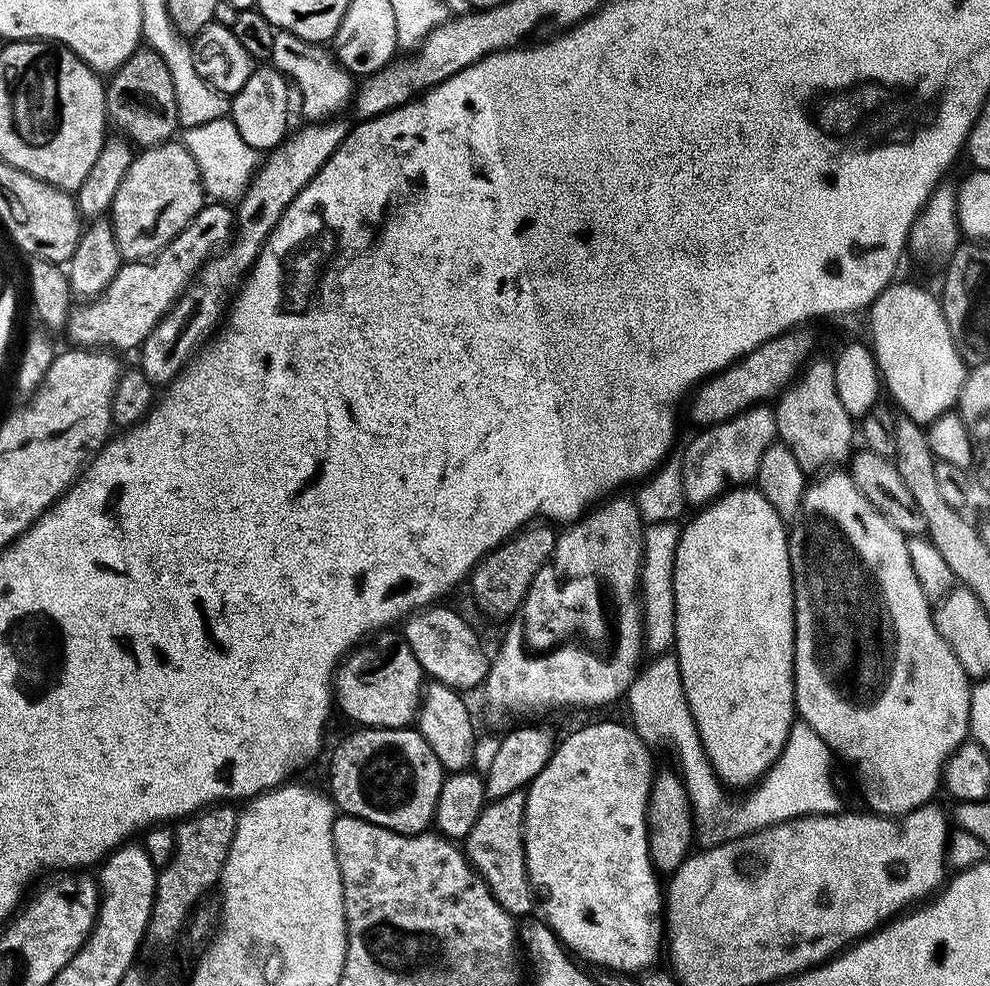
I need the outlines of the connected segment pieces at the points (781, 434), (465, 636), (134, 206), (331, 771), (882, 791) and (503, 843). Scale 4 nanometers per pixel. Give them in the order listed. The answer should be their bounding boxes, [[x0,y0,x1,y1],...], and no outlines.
[[773,359,856,474],[402,607,489,690],[110,142,206,261],[328,727,445,836],[788,470,973,816],[462,791,534,918]]

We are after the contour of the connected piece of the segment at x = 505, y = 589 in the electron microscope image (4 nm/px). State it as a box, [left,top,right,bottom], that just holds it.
[470,522,558,618]

